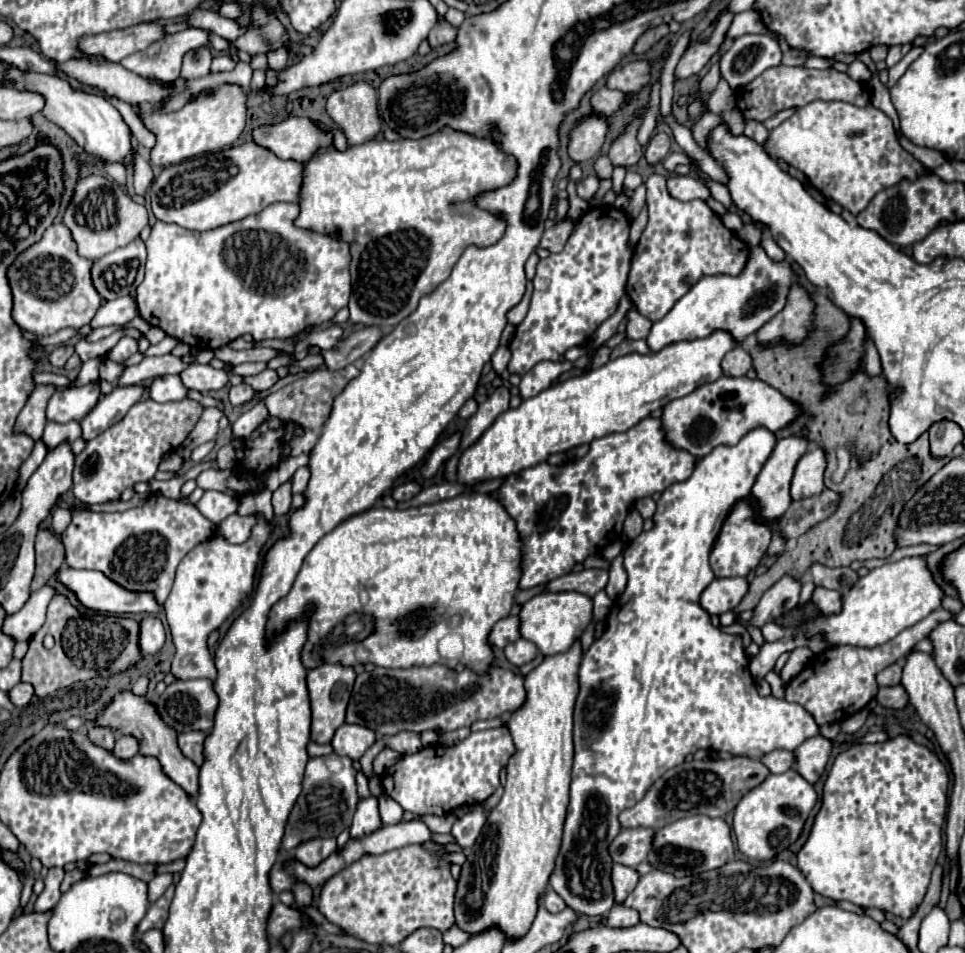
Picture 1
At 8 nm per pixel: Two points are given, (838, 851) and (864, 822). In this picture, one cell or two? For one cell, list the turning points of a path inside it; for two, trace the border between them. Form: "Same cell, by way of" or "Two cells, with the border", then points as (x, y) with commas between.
Same cell, by way of (858, 842)

